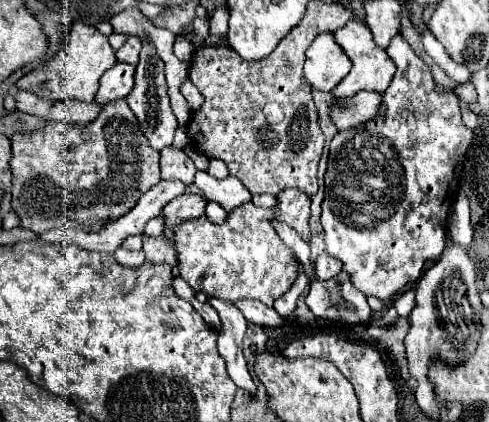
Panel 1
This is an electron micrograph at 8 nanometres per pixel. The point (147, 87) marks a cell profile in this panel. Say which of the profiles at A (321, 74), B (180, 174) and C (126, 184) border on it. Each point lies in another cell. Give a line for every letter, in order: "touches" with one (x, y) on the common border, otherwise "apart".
A: apart
B: touches (164, 147)
C: touches (139, 127)

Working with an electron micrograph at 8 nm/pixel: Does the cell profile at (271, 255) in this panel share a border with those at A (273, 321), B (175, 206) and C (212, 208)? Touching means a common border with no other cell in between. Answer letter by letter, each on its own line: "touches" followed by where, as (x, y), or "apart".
A: touches (256, 300)
B: touches (183, 221)
C: touches (214, 221)

